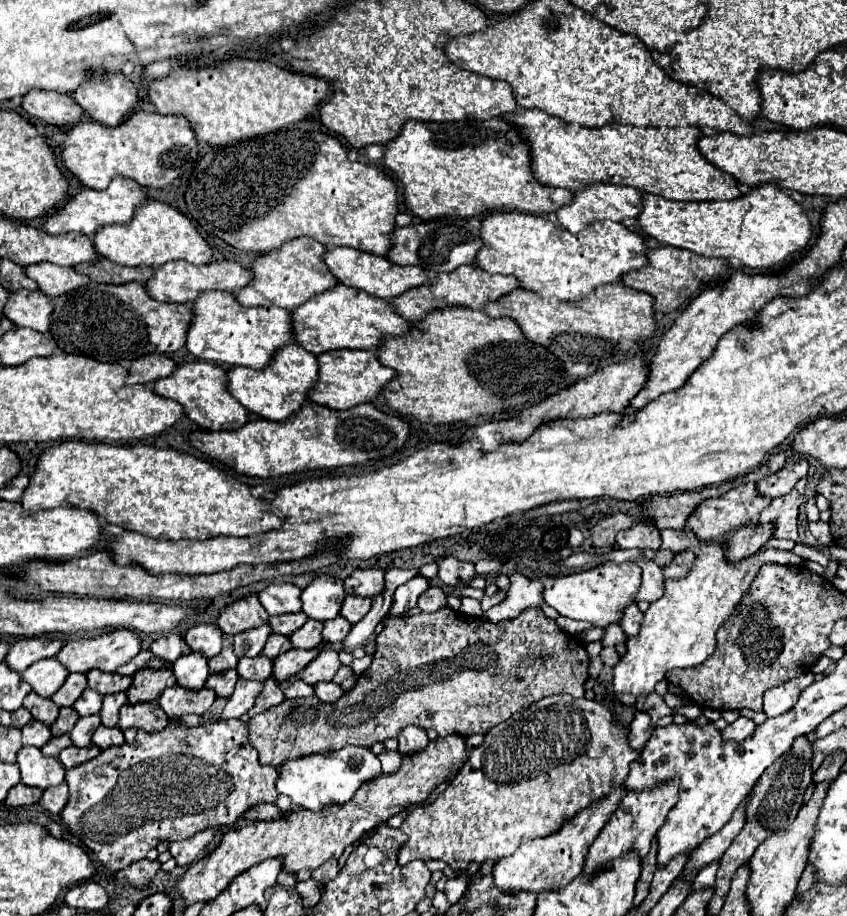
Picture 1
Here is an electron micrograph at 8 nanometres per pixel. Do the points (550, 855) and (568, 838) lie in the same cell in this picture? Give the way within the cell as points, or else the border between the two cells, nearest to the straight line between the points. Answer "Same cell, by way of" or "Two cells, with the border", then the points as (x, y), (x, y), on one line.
Same cell, by way of (554, 842)

